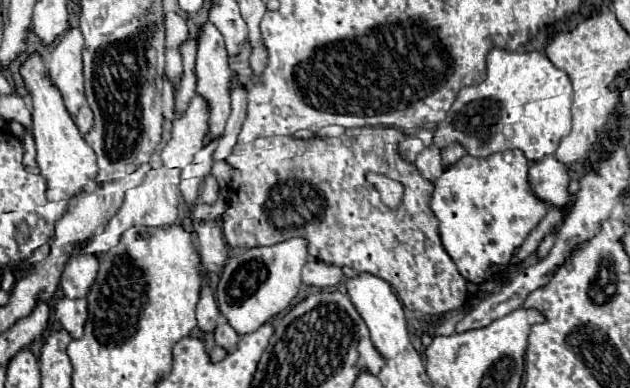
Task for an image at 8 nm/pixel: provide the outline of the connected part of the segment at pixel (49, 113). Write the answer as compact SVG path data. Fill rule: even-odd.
M37 51L31 53L21 63L19 73L33 101L33 113L31 113L33 127L31 129L33 129L33 139L37 145L37 165L41 169L41 175L47 179L47 199L49 201L71 199L73 193L83 191L85 185L97 175L97 155L85 143L75 121L71 119L59 89L49 77L49 71L45 67L41 53Z

